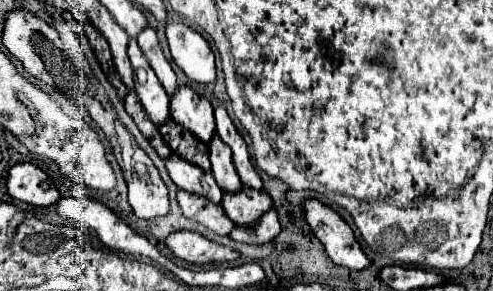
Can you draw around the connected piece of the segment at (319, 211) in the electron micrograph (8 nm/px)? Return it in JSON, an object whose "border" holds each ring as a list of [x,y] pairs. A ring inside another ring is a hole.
{"border":[[[310,197],[304,201],[304,217],[336,265],[348,269],[364,269],[368,265],[354,231],[332,207]]]}

